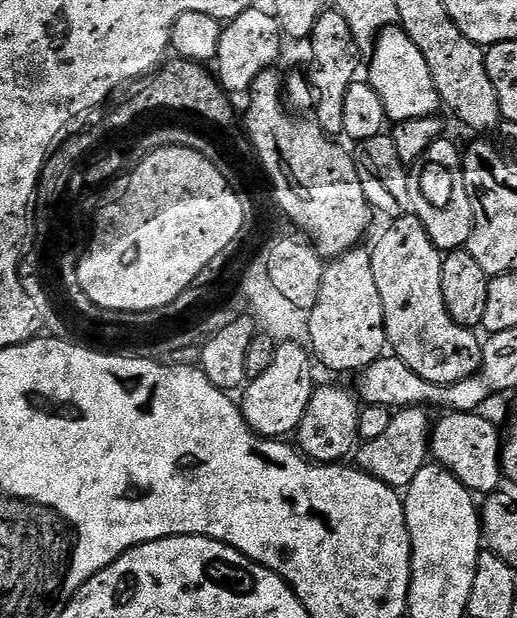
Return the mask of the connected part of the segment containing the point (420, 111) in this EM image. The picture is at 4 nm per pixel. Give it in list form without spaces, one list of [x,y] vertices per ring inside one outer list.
[[[401,26],[385,28],[374,42],[374,50],[369,53],[370,76],[368,83],[376,94],[380,94],[380,102],[384,102],[387,121],[394,124],[404,123],[410,119],[433,117],[440,108],[438,91],[432,82],[432,73],[428,71],[428,62],[424,62],[424,54],[416,47],[416,42],[408,38]]]

